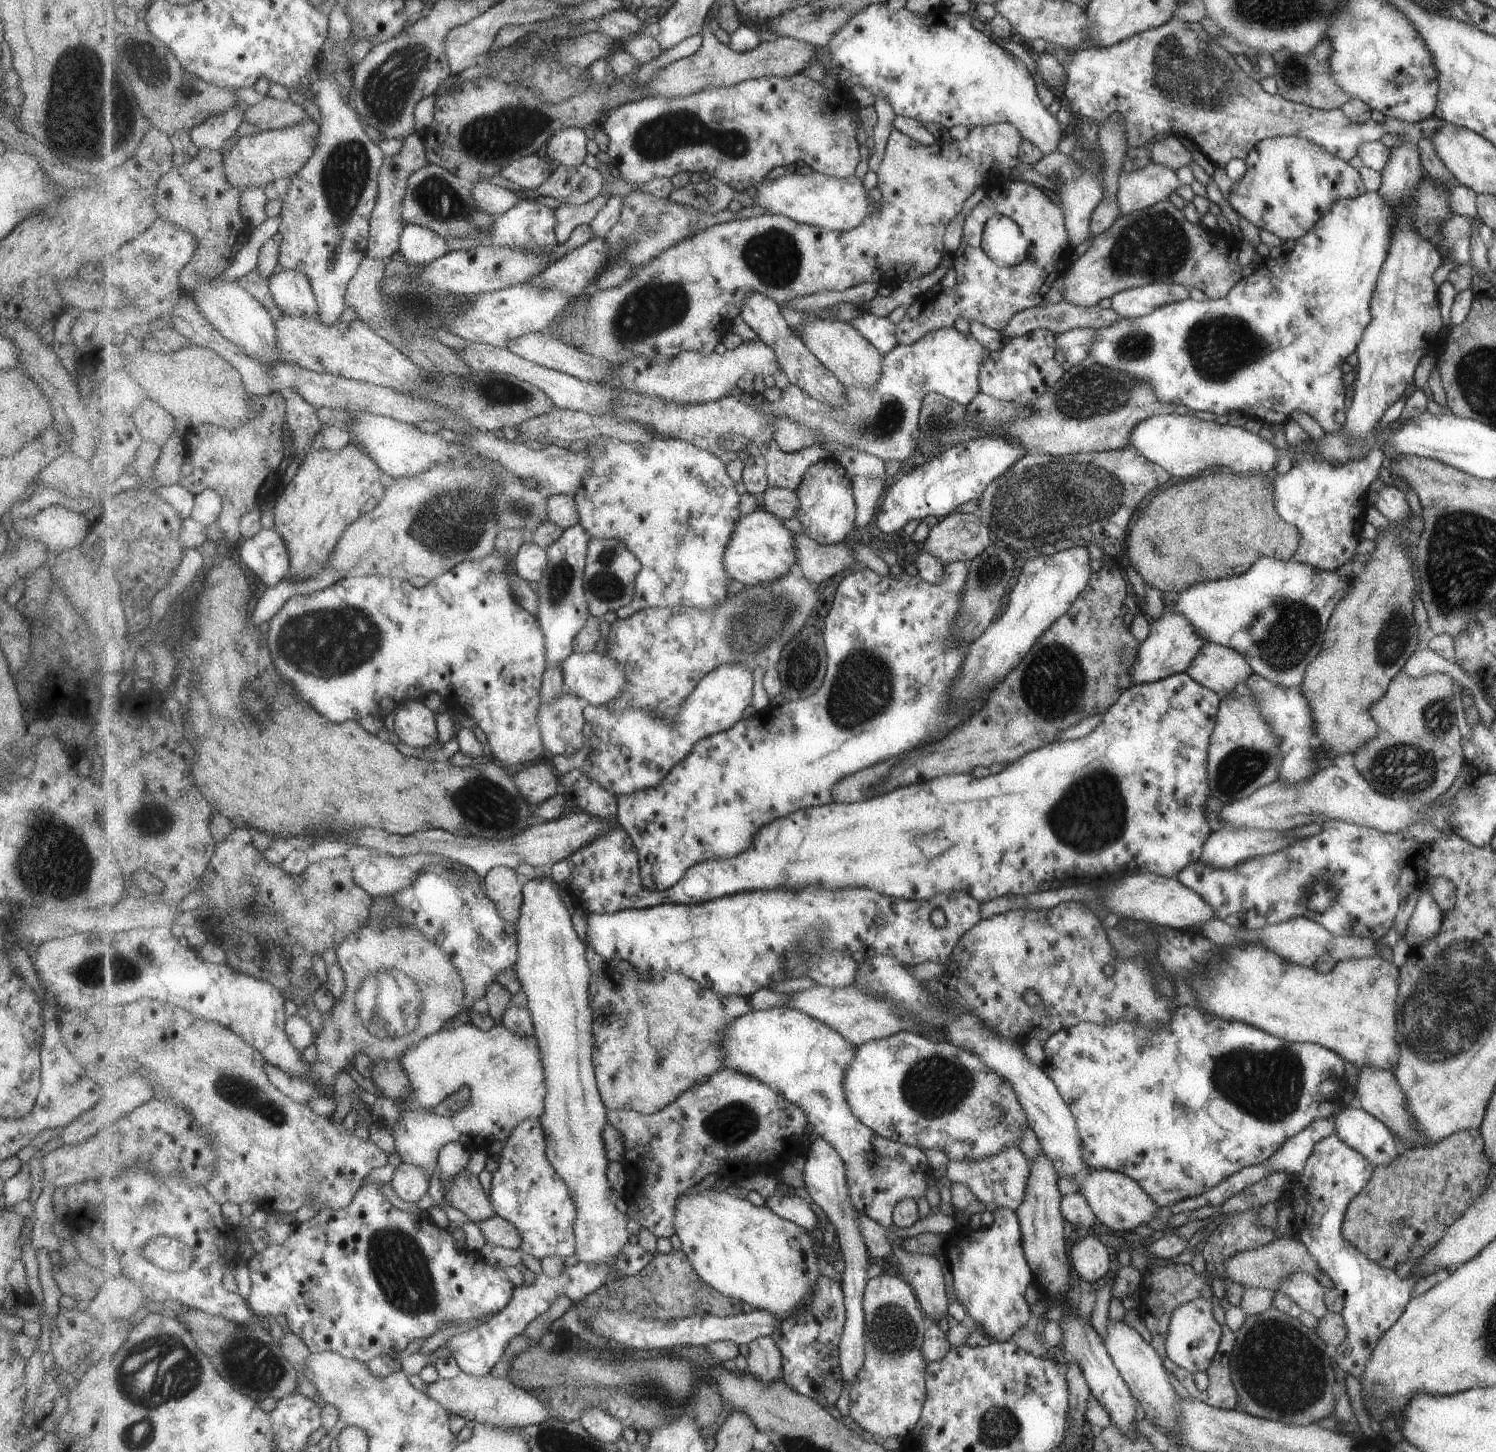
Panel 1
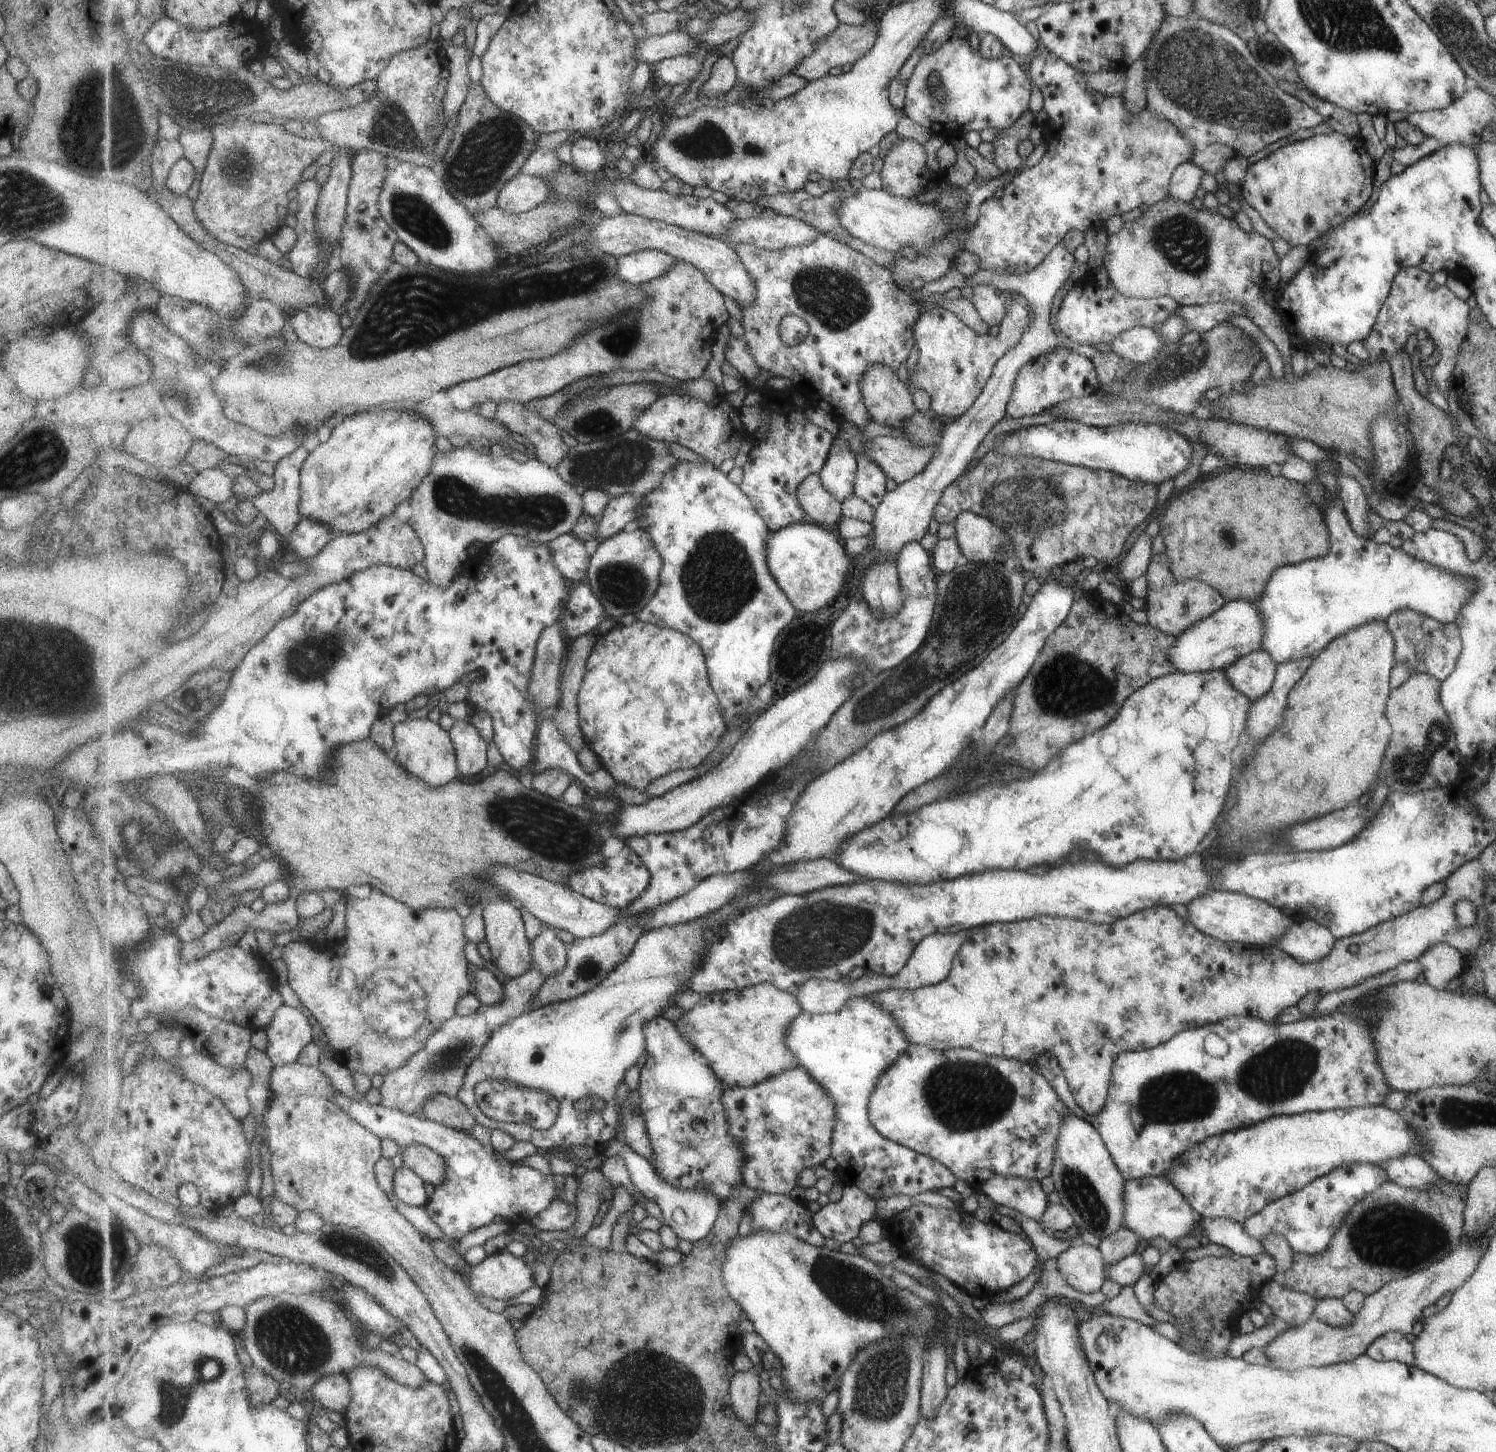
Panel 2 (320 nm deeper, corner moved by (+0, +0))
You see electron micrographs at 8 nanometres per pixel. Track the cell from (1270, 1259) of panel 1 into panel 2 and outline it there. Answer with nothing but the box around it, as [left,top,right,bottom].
[1276,1180,1467,1299]

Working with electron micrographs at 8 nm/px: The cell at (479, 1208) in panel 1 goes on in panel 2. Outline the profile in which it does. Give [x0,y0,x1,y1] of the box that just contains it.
[399,1143,446,1188]

